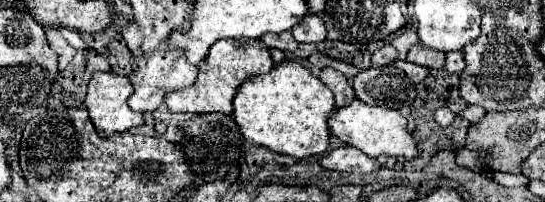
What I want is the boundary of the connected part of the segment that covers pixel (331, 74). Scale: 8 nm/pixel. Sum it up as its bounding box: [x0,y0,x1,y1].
[321,68,355,108]

